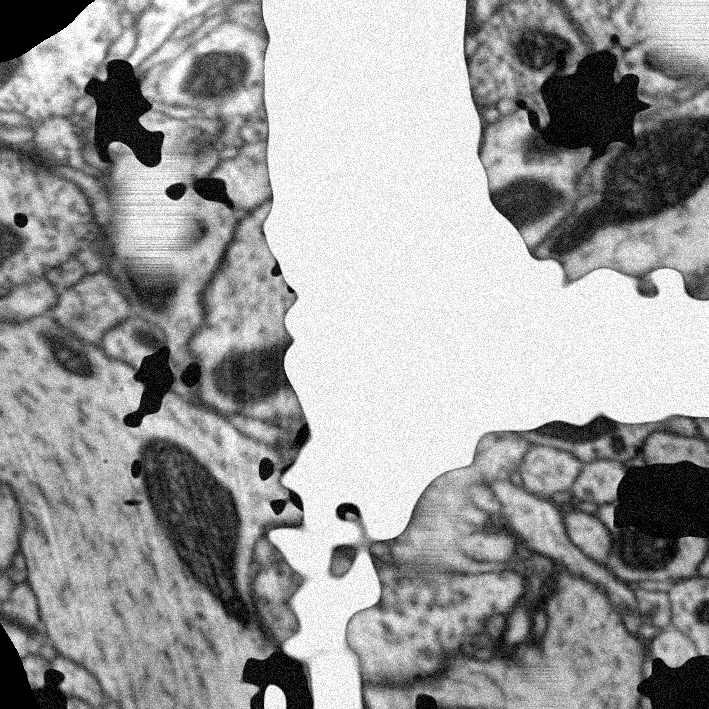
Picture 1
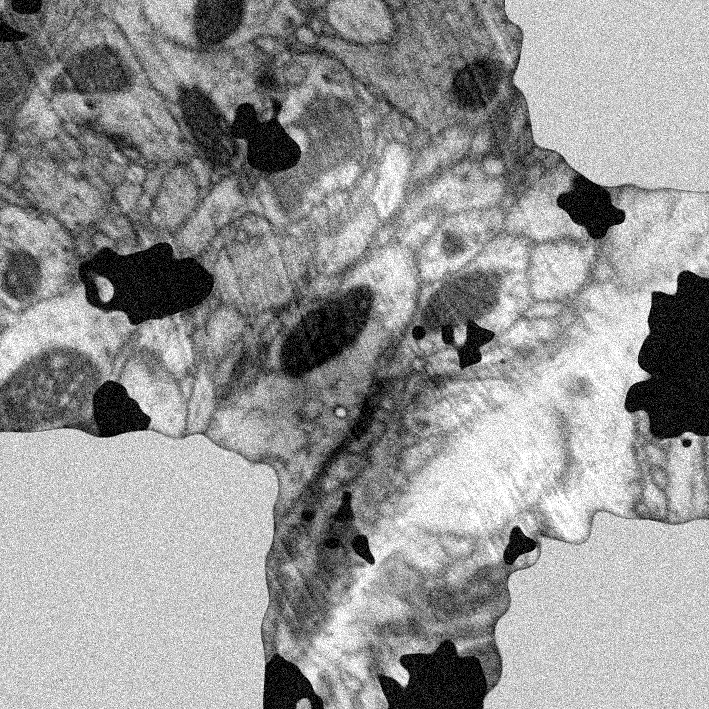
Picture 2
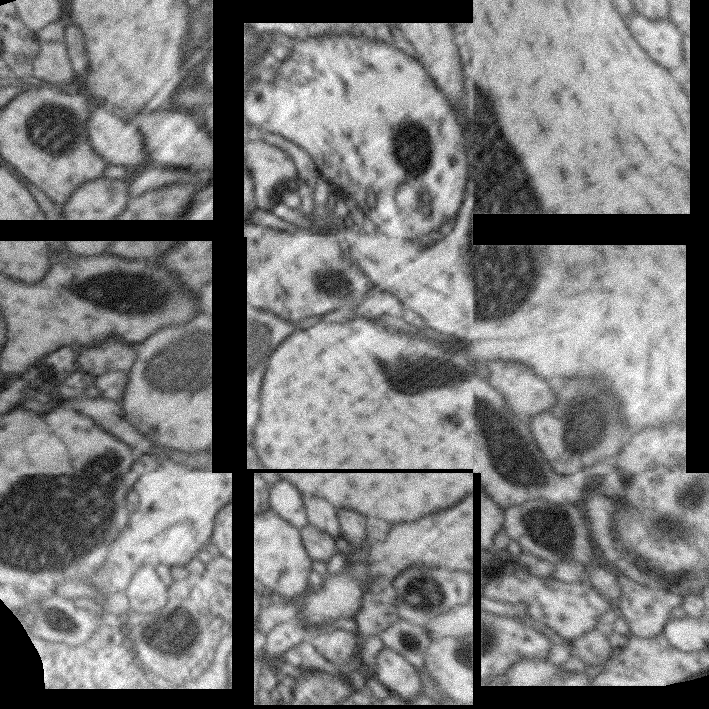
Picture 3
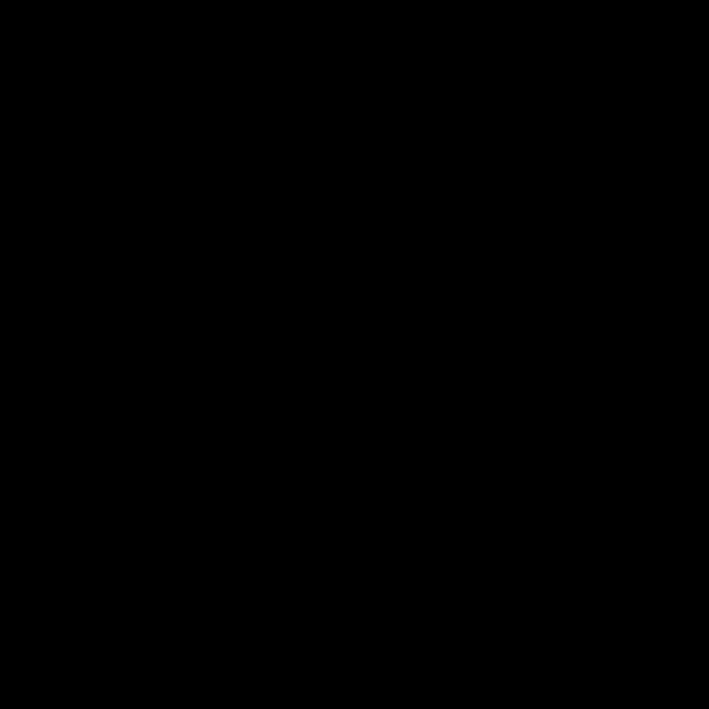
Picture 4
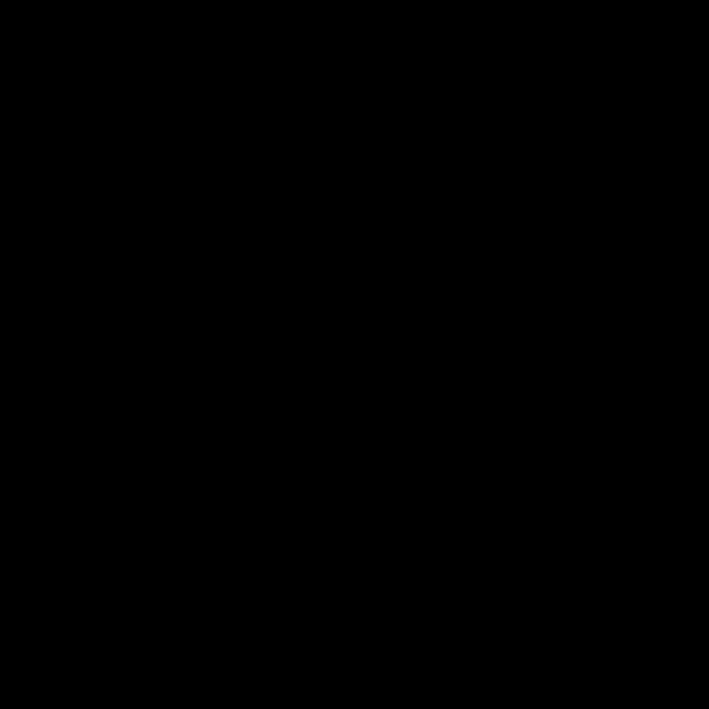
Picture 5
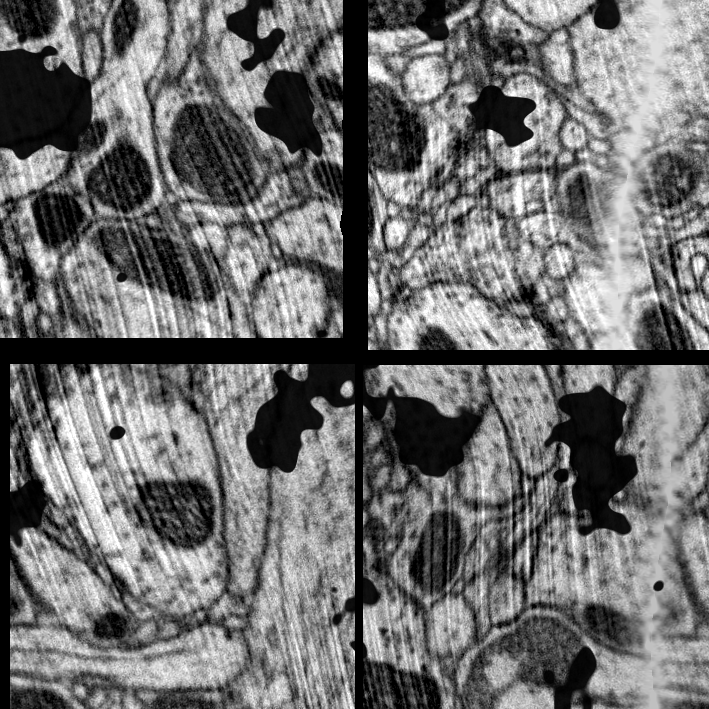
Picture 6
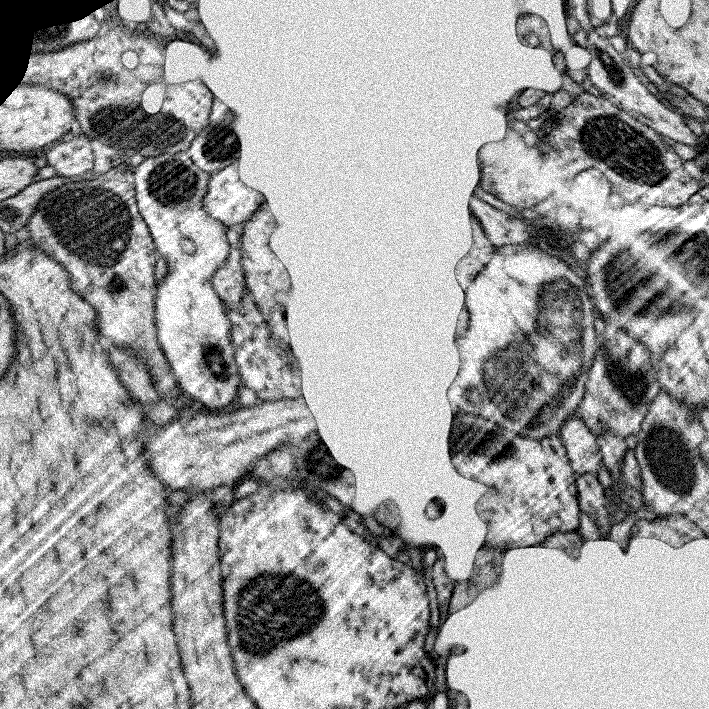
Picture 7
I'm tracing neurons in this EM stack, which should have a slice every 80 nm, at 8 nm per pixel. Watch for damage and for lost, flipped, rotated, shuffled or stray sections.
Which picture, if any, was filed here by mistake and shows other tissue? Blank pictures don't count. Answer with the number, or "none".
2

